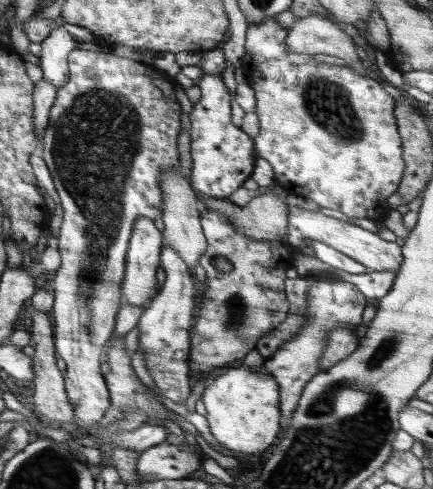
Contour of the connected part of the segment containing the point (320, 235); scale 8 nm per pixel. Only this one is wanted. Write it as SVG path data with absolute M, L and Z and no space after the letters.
M289 205L288 228L286 243L292 247L299 247L303 239L319 240L333 246L340 253L371 267L375 271L397 271L403 263L402 247L396 242L388 242L377 234L334 217L325 216L320 211L311 211Z

